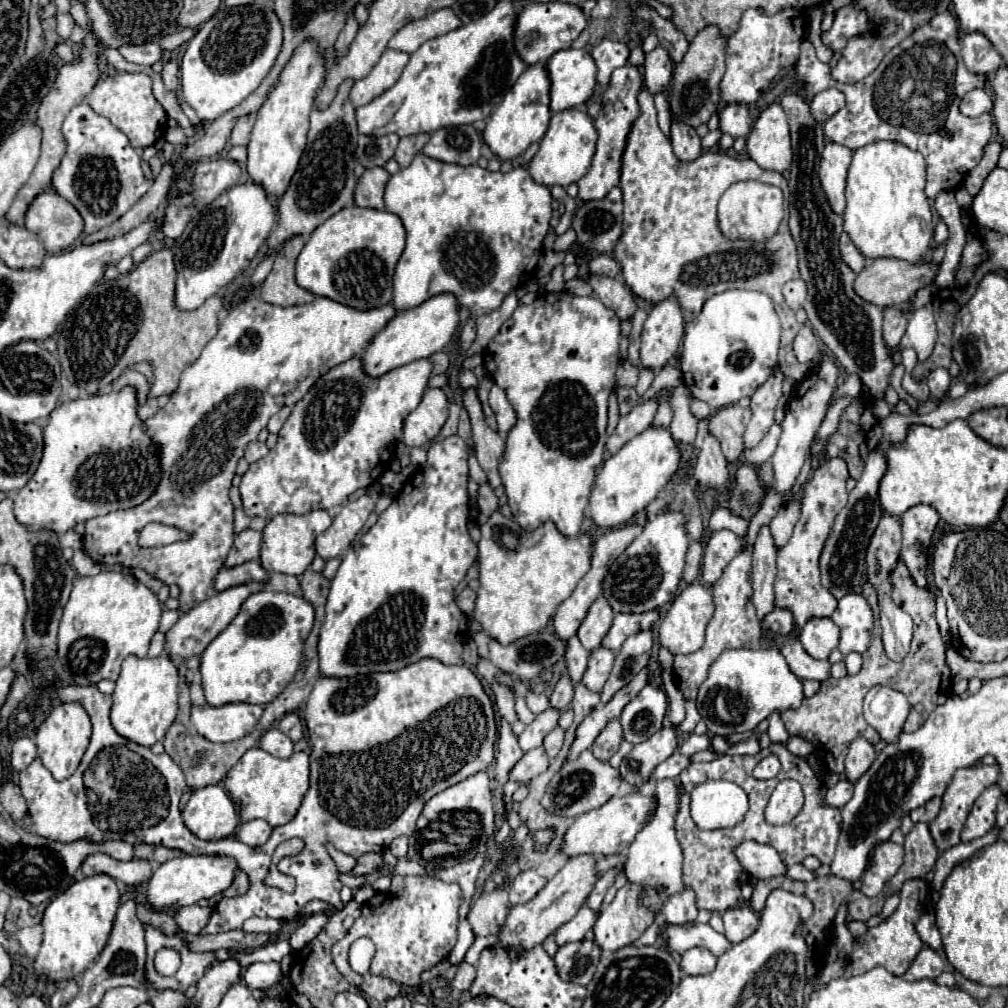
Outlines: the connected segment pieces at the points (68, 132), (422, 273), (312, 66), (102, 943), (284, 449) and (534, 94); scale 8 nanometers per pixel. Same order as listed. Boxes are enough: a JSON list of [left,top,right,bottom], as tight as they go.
[[52,102,152,234],[384,152,552,318],[248,42,324,198],[34,874,118,984],[240,358,430,520],[482,64,550,160]]

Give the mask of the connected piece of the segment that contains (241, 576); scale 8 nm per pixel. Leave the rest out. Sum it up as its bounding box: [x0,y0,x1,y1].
[214,562,270,592]

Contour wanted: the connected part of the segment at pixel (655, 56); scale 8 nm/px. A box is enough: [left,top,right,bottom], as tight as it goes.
[644,46,672,94]

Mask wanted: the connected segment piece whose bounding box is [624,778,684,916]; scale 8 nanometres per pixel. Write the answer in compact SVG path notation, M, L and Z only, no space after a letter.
M658 780L656 792L654 792L656 808L650 814L650 818L644 822L642 830L636 834L634 842L628 848L628 860L624 864L626 876L630 882L640 884L644 888L644 904L650 908L656 916L662 912L664 902L672 896L684 890L682 886L682 848L676 840L676 828L674 818L678 812L678 782L676 780Z

